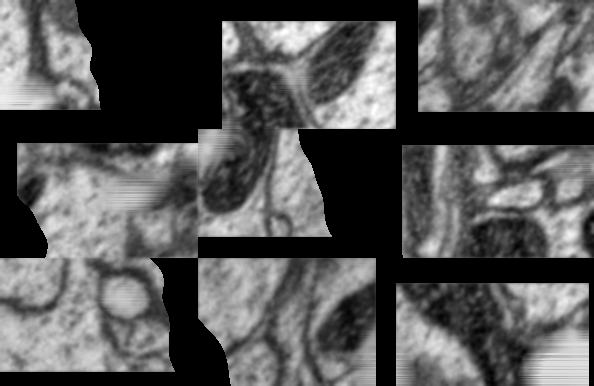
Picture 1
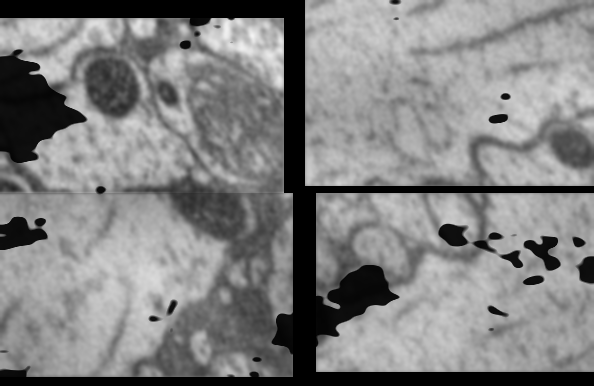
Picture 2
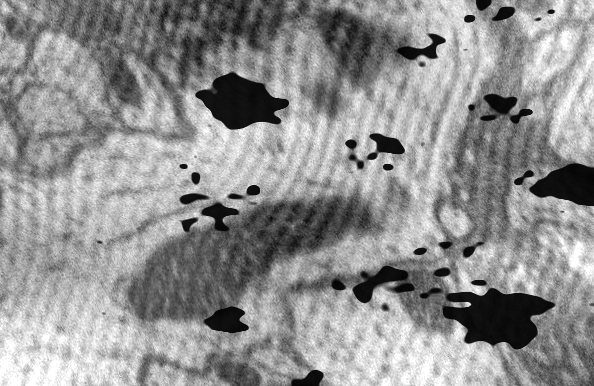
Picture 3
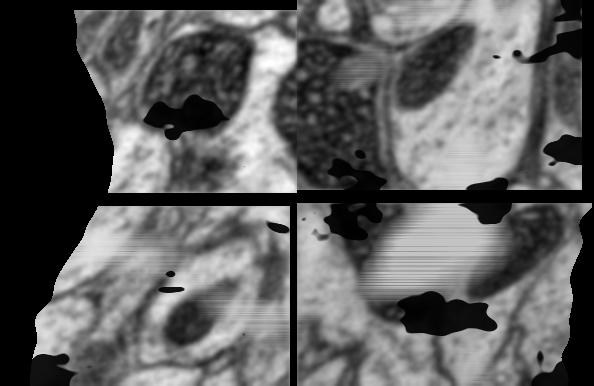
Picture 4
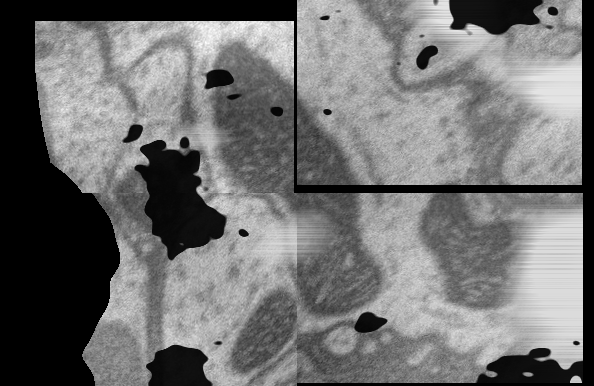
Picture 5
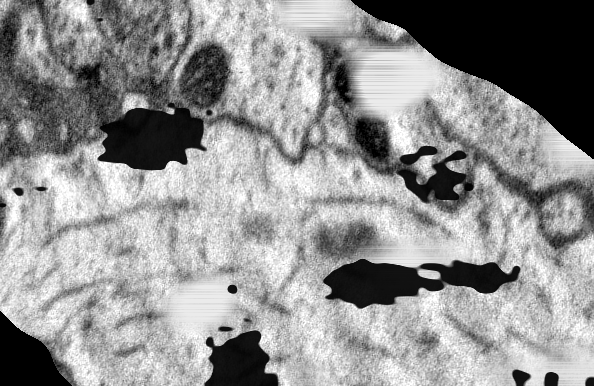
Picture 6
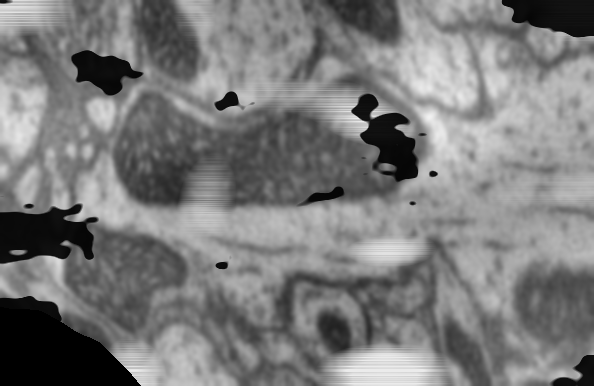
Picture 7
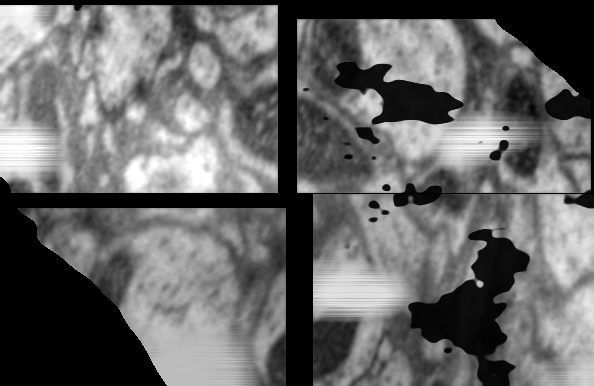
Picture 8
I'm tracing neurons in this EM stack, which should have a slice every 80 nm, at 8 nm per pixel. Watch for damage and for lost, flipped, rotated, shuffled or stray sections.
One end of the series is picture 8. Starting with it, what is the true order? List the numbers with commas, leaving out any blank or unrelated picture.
8, 1, 4, 7, 5, 3, 6, 2

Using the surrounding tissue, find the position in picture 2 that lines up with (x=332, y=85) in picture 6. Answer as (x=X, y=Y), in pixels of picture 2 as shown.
(x=17, y=180)

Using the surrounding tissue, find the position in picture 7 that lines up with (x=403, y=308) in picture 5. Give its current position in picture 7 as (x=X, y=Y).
(x=98, y=190)

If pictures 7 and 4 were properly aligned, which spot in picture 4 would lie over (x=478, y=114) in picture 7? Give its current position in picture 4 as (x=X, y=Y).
(x=452, y=380)

